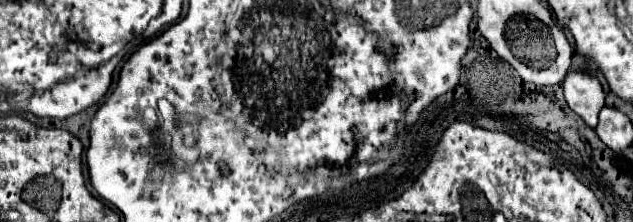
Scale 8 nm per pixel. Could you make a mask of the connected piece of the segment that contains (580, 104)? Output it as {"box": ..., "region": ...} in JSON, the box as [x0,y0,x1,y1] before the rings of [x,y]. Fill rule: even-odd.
{"box":[563,72,605,126],"region":[[[569,72],[563,80],[567,106],[579,114],[587,126],[597,126],[597,114],[605,106],[605,94],[601,82],[585,72]]]}

